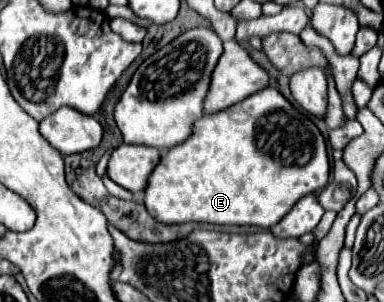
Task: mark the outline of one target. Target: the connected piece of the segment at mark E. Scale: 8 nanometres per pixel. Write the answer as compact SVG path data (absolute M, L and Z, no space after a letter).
M265 87L225 111L197 119L189 139L161 155L147 179L143 203L151 217L163 225L211 223L271 229L301 197L321 191L327 181L329 159L321 131L275 87Z

